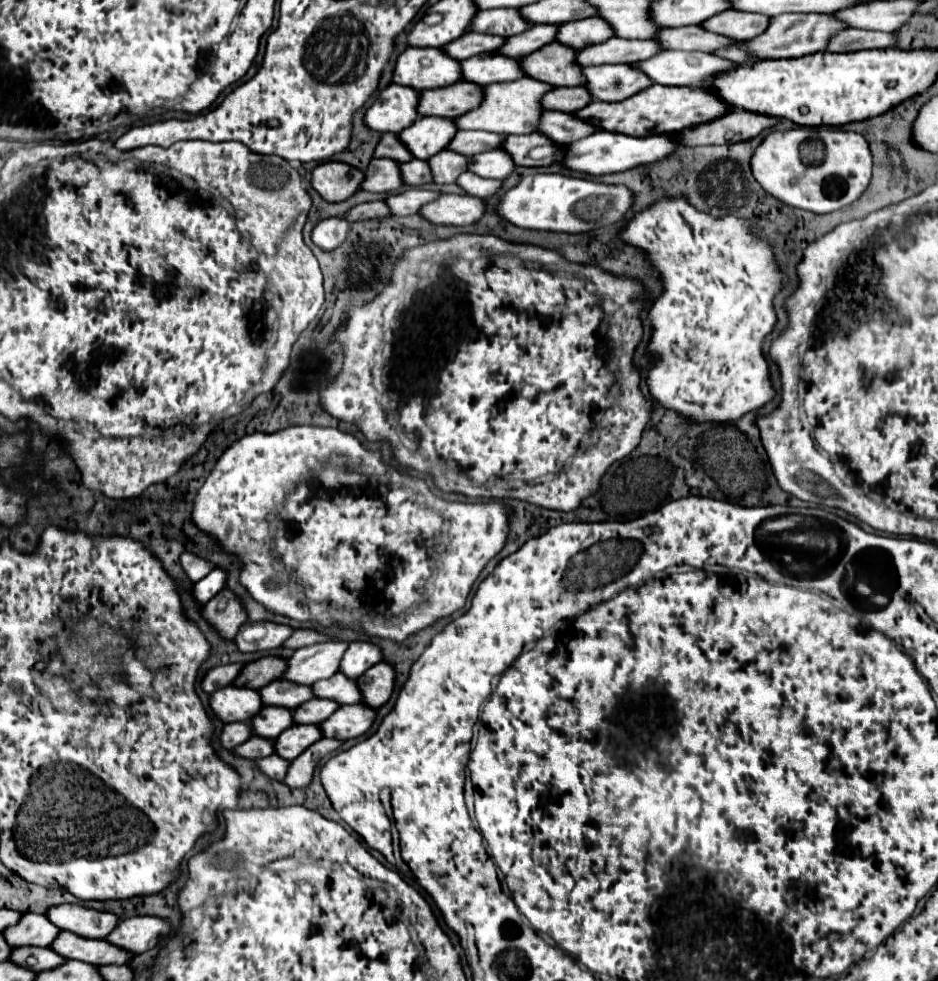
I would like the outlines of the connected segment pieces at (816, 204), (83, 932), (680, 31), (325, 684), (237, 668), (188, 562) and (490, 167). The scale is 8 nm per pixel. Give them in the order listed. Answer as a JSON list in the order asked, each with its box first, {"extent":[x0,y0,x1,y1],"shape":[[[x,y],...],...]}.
[{"extent":[752,127,872,213],"shape":[[[838,127],[772,131],[754,151],[752,171],[764,191],[778,201],[812,213],[832,213],[854,203],[866,191],[872,177],[872,151],[860,133]]]},{"extent":[46,905,120,939],"shape":[[[60,905],[56,909],[50,909],[46,917],[62,931],[70,931],[86,939],[108,937],[120,921],[114,913],[94,911],[80,905]]]},{"extent":[656,25,740,53],"shape":[[[702,25],[668,29],[668,33],[660,33],[660,37],[656,37],[656,39],[660,41],[660,45],[668,45],[668,49],[704,51],[704,53],[714,53],[718,49],[726,49],[726,47],[740,43],[736,39],[712,33],[712,31],[704,29]]]},{"extent":[312,673,362,705],"shape":[[[336,673],[328,679],[316,681],[316,685],[312,685],[312,689],[314,689],[316,697],[334,699],[340,705],[352,705],[352,703],[362,701],[362,693],[360,693],[360,687],[356,685],[356,679],[350,679],[344,673]]]},{"extent":[202,663,244,693],"shape":[[[228,663],[228,665],[220,665],[220,667],[214,667],[206,673],[204,681],[202,681],[202,689],[206,693],[214,693],[218,691],[220,687],[224,685],[230,685],[242,671],[244,663]]]},{"extent":[180,551,214,583],"shape":[[[186,551],[180,555],[180,563],[184,567],[184,571],[188,573],[188,577],[196,583],[200,581],[202,577],[206,577],[212,569],[214,569],[214,563],[198,553],[192,553],[192,551]]]},{"extent":[468,149,516,179],"shape":[[[494,149],[492,153],[480,153],[476,157],[470,157],[468,171],[478,173],[480,177],[490,179],[508,179],[516,169],[514,159],[504,149]]]}]

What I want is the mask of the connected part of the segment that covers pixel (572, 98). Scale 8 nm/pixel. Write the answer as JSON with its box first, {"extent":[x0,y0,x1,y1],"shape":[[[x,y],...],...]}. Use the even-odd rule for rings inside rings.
{"extent":[544,87,592,113],"shape":[[[556,87],[552,93],[548,93],[548,97],[544,97],[544,109],[574,113],[586,107],[590,101],[592,95],[584,87]]]}

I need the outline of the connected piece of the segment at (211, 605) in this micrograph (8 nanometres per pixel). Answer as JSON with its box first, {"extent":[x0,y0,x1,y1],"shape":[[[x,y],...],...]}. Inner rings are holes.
{"extent":[202,589,248,639],"shape":[[[222,589],[216,597],[212,597],[204,605],[202,615],[226,639],[234,639],[238,629],[248,621],[248,613],[246,613],[244,603],[230,589]]]}

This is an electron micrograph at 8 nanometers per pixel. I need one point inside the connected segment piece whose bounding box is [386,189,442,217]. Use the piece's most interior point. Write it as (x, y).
(409, 202)

